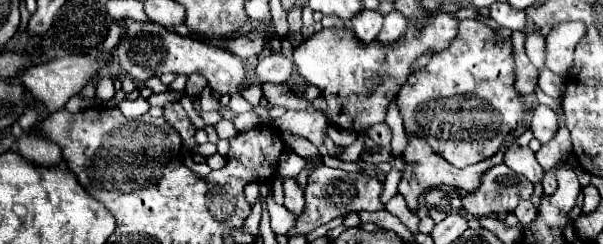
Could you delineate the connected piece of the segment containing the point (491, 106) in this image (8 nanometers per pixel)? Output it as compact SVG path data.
M464 19L452 45L434 55L430 63L412 73L408 83L400 89L396 103L404 119L404 129L412 137L424 139L438 155L454 167L468 167L492 157L506 135L510 135L524 117L524 97L514 89L516 63L512 55L512 41L498 41L496 31L482 21Z

